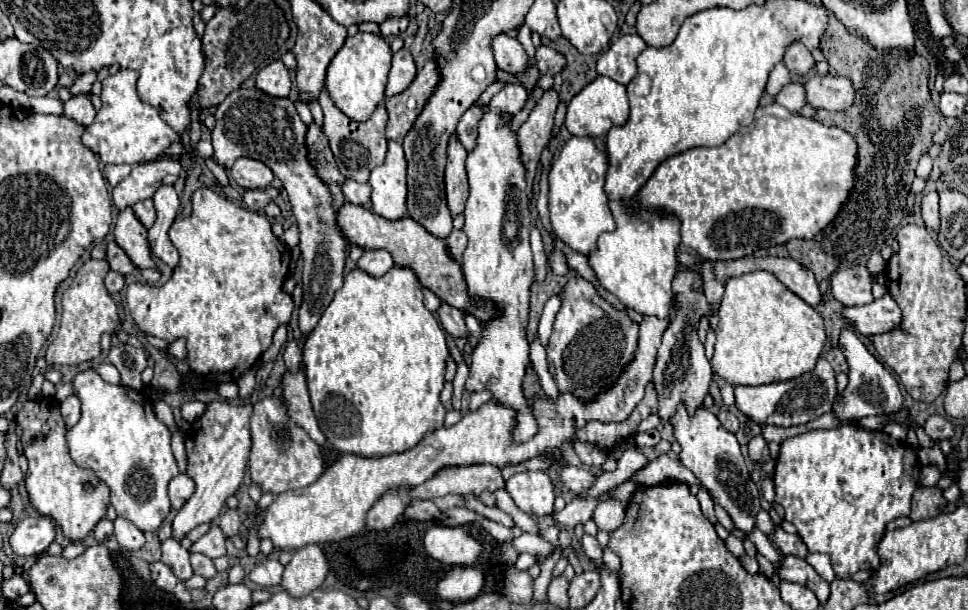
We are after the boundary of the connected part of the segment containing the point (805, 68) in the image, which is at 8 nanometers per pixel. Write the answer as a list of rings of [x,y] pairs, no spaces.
[[[794,43],[794,45],[790,45],[788,51],[786,51],[784,65],[788,67],[790,73],[794,73],[794,75],[798,75],[798,77],[804,77],[804,75],[816,65],[816,61],[814,61],[812,53],[810,53],[802,43]]]

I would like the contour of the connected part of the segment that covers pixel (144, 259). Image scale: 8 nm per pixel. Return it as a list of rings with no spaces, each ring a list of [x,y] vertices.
[[[130,207],[122,209],[114,227],[114,241],[124,249],[138,269],[156,267],[150,255],[150,243],[146,239],[146,227],[136,219]]]

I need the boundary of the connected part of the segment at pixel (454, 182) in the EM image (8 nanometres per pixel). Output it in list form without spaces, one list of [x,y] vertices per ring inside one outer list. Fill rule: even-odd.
[[[452,133],[448,139],[448,163],[446,163],[446,199],[450,213],[456,217],[464,211],[466,199],[468,199],[468,179],[464,171],[464,159],[468,157],[468,151],[458,141],[458,135]]]

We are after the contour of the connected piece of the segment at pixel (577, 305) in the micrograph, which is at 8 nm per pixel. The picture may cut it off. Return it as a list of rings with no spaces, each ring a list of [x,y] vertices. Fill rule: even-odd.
[[[572,277],[562,287],[560,299],[562,299],[562,307],[556,313],[554,329],[548,341],[548,349],[546,349],[548,365],[552,367],[552,375],[560,393],[568,391],[576,395],[576,399],[580,399],[582,403],[590,403],[592,399],[596,399],[600,391],[606,391],[608,387],[612,387],[612,383],[616,383],[616,379],[622,375],[626,365],[634,359],[634,353],[638,347],[638,325],[632,323],[624,311],[618,311],[608,301],[604,301],[596,293],[596,289],[582,277]]]

